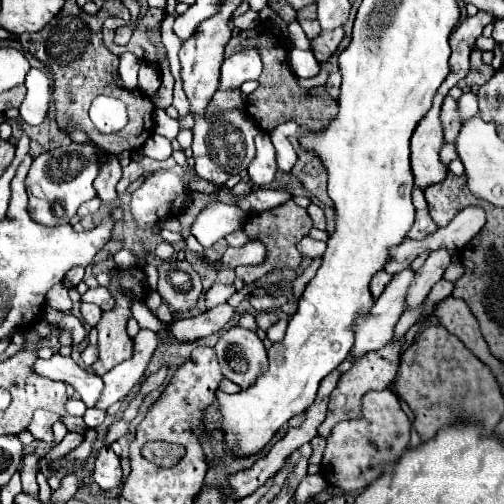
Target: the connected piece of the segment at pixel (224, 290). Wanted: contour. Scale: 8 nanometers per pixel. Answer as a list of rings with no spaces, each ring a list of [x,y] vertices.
[[[215,282],[205,295],[206,310],[211,310],[217,304],[227,302],[233,294],[237,292],[235,284],[225,284],[225,282]]]

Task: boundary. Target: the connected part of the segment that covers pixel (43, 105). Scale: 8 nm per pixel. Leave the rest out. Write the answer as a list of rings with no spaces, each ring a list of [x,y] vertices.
[[[31,68],[25,78],[25,86],[27,86],[27,96],[25,96],[19,112],[27,124],[37,126],[45,120],[47,108],[51,104],[51,94],[53,94],[51,80],[43,70]]]

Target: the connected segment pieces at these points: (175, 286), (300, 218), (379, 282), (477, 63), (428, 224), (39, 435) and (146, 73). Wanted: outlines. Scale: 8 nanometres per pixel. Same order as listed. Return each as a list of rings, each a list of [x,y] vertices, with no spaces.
[[[171,260],[159,266],[157,292],[169,306],[175,308],[175,314],[179,316],[197,306],[203,286],[199,274],[191,268],[187,260]]]
[[[293,200],[273,208],[269,212],[249,216],[247,222],[245,222],[245,230],[253,236],[261,234],[261,242],[267,246],[267,260],[256,266],[239,266],[239,268],[235,268],[235,276],[241,278],[245,286],[249,286],[253,280],[265,276],[273,268],[297,268],[299,262],[301,262],[301,254],[295,250],[295,244],[304,236],[307,236],[312,227],[313,222],[311,222],[307,210],[297,206]]]
[[[379,270],[379,274],[375,274],[371,278],[371,294],[373,294],[373,298],[379,298],[379,294],[383,292],[383,288],[387,286],[389,280],[391,280],[391,274],[387,274],[385,270]]]
[[[473,50],[471,52],[471,70],[469,70],[467,78],[463,78],[457,86],[459,88],[465,88],[465,86],[483,86],[493,74],[495,74],[495,70],[491,66],[483,64],[481,50]]]
[[[417,190],[413,196],[413,206],[415,206],[415,224],[411,226],[411,232],[407,232],[407,238],[411,240],[421,240],[427,234],[433,234],[437,230],[433,218],[429,216],[427,202],[423,196],[423,190]]]
[[[36,410],[28,426],[28,430],[35,439],[43,440],[43,442],[47,442],[51,448],[55,448],[57,442],[55,442],[55,438],[53,438],[51,427],[58,420],[60,420],[60,417],[53,412]]]
[[[141,64],[141,70],[139,70],[139,90],[145,94],[145,96],[151,96],[155,90],[159,90],[161,86],[161,74],[159,74],[159,68],[157,66],[151,66],[151,64]]]

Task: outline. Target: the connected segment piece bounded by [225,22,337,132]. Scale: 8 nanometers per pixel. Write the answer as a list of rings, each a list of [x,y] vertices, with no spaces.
[[[261,22],[257,28],[243,30],[239,36],[233,36],[225,48],[225,58],[239,52],[239,46],[253,48],[263,58],[263,74],[259,78],[259,88],[257,88],[257,92],[247,96],[247,112],[263,132],[271,132],[277,122],[287,122],[287,120],[301,122],[305,132],[319,132],[319,130],[323,130],[323,126],[327,126],[329,118],[333,118],[337,112],[337,100],[333,100],[327,94],[325,86],[315,86],[313,90],[299,86],[295,74],[287,66],[289,48],[283,46],[281,38],[273,34],[269,24]]]

